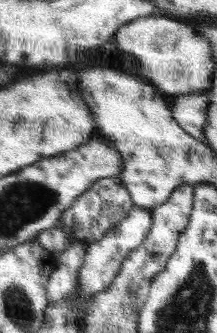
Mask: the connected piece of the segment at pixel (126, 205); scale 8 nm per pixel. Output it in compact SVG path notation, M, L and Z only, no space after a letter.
M107 176L97 180L91 184L91 188L87 188L85 192L65 212L63 212L60 221L60 227L67 232L71 243L79 245L89 245L103 238L111 230L115 228L115 224L119 224L128 212L134 208L130 192L125 188L123 181L117 176Z

